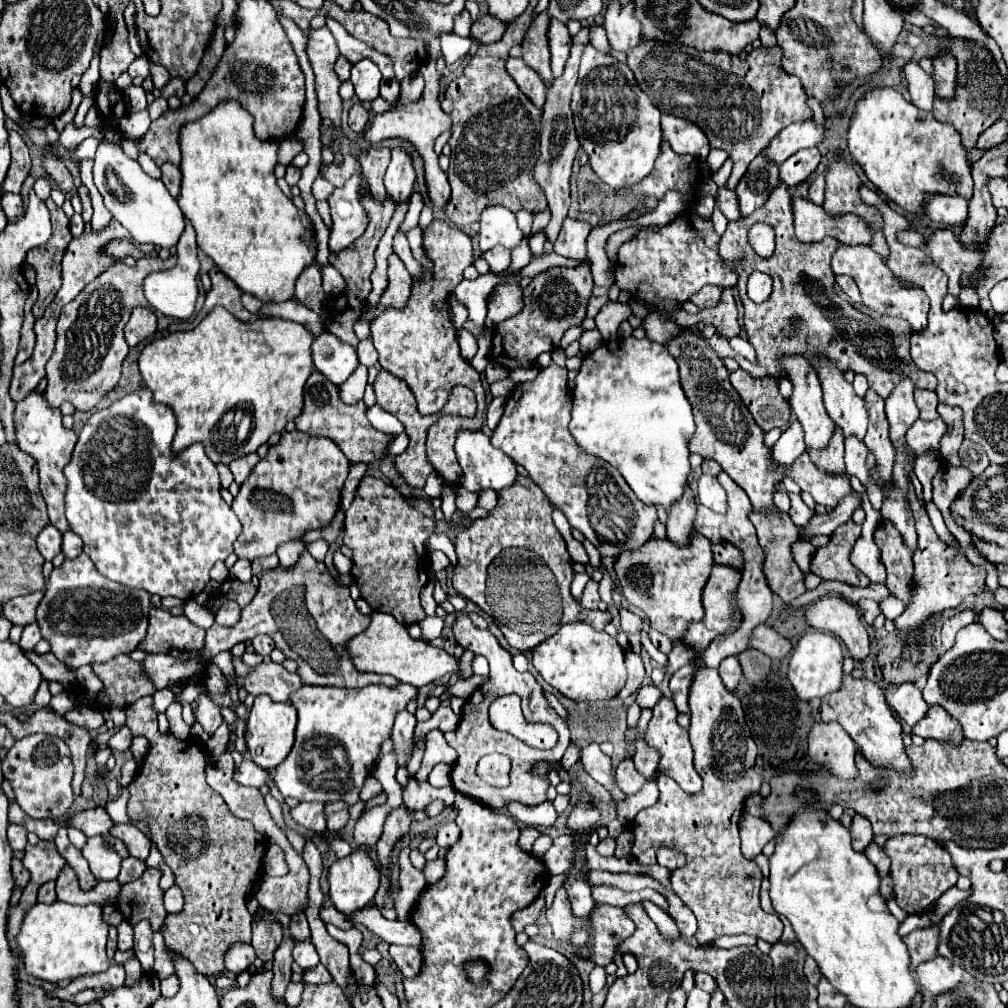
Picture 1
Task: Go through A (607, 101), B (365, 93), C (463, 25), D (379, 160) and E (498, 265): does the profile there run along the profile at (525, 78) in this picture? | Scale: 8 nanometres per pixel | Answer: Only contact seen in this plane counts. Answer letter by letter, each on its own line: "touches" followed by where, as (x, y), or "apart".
A: apart
B: apart
C: apart
D: apart
E: apart

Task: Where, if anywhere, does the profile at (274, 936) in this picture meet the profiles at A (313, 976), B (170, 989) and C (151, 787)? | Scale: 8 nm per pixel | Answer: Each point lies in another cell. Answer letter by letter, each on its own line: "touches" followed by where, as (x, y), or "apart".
A: apart
B: apart
C: touches (251, 930)

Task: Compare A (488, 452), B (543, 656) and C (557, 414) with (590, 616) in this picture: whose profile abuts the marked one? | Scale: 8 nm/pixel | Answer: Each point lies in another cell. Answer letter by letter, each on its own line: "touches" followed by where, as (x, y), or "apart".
A: touches (510, 485)
B: touches (563, 625)
C: touches (542, 492)

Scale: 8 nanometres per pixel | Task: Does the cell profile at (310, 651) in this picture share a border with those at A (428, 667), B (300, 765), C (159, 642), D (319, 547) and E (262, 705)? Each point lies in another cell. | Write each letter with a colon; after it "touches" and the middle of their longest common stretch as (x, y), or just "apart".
A: touches (353, 660)
B: touches (351, 688)
C: touches (203, 644)
D: touches (313, 557)
E: apart

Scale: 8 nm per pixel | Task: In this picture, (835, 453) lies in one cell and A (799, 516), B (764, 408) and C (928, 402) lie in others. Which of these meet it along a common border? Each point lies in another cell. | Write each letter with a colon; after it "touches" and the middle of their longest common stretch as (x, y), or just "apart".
A: apart
B: apart
C: apart

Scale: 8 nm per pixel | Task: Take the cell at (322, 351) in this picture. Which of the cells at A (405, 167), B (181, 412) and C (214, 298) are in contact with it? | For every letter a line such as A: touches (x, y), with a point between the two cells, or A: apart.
A: apart
B: touches (310, 353)
C: apart

